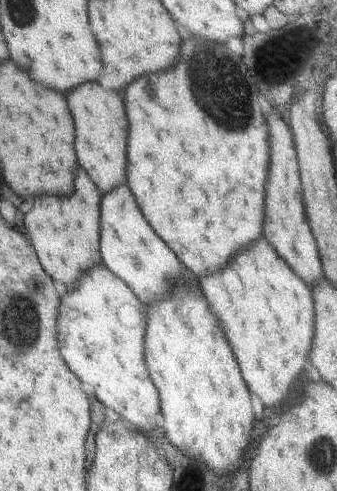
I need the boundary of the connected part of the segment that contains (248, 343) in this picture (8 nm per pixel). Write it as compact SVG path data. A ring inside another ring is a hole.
M263 234L258 241L240 249L222 268L204 273L198 280L212 310L218 316L224 334L228 334L228 342L232 342L234 356L244 380L248 382L248 386L252 386L252 392L258 394L258 398L268 408L284 402L290 386L294 386L306 366L308 350L314 336L314 310L305 280L296 274Z

